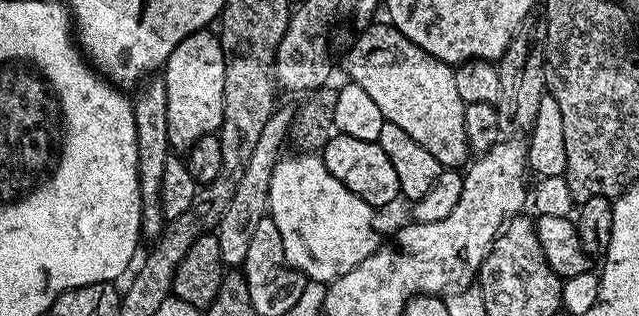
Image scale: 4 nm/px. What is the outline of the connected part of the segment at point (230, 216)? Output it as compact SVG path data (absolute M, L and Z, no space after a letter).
M275 108L274 114L268 119L268 124L265 125L263 133L260 134L260 140L257 141L255 149L252 150L252 160L248 162L248 167L244 167L244 175L240 175L240 183L236 183L236 191L232 194L232 203L228 203L216 230L223 266L245 266L252 234L256 231L256 223L260 223L260 219L268 216L270 207L268 191L272 183L272 171L280 159L278 147L282 141L284 143L287 140L293 118L293 108Z

